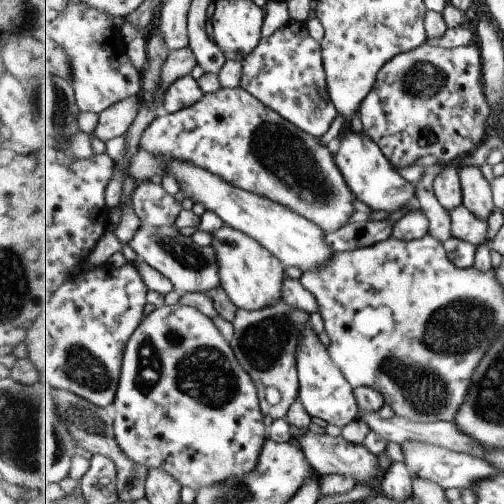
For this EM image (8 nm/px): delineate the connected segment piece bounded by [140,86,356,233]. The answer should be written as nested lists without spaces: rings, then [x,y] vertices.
[[[241,86],[223,87],[217,92],[206,94],[197,104],[179,112],[161,113],[143,134],[140,148],[154,157],[193,162],[195,166],[214,172],[223,180],[243,190],[287,206],[307,220],[319,224],[324,233],[339,232],[343,226],[349,224],[349,218],[353,216],[353,198],[356,197],[334,160],[332,146],[321,144],[319,138],[297,128],[295,124],[283,118],[269,105],[263,104],[262,100],[255,98]]]

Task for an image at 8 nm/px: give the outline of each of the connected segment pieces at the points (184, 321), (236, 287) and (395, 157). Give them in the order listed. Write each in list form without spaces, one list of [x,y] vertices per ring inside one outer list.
[[[175,303],[149,313],[127,343],[118,395],[112,405],[115,440],[132,461],[167,470],[183,488],[199,492],[205,486],[245,478],[257,470],[267,438],[258,385],[235,356],[234,348],[213,320],[198,308]]]
[[[229,225],[223,226],[221,230],[210,235],[211,244],[215,248],[217,260],[219,260],[221,286],[238,308],[261,310],[275,305],[282,299],[286,267],[279,257],[265,248],[261,242],[255,240],[255,237]]]
[[[479,43],[446,49],[428,45],[398,54],[389,60],[378,74],[377,84],[363,101],[360,120],[363,133],[386,153],[397,168],[413,166],[423,156],[433,156],[440,164],[452,165],[473,153],[486,138],[487,124],[493,118],[493,108],[483,88],[483,57]]]

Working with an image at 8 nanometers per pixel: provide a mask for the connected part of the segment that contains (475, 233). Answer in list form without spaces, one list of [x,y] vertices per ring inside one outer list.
[[[461,204],[459,208],[446,210],[451,219],[451,236],[466,240],[477,246],[490,243],[487,240],[489,224],[483,218],[477,218],[469,208]]]

